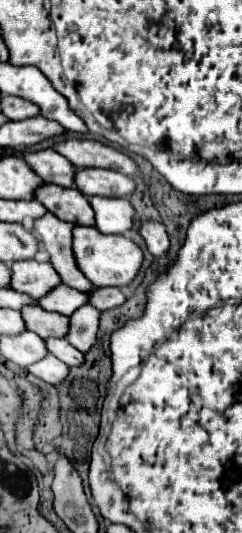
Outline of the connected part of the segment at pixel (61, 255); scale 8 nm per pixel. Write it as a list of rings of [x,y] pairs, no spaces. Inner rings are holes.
[[[46,212],[42,218],[34,220],[34,234],[40,240],[42,248],[50,254],[50,264],[58,270],[62,284],[76,288],[80,292],[92,290],[92,282],[84,278],[78,270],[74,256],[72,256],[72,228],[74,224],[56,218],[54,214]]]

